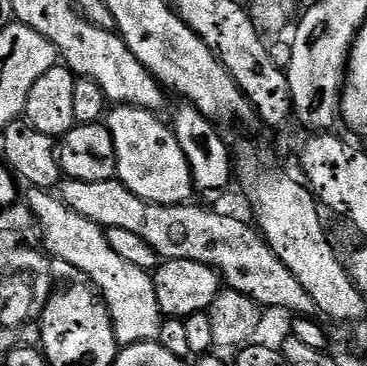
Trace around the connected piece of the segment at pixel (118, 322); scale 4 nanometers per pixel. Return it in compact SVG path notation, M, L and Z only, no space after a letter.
M30 188L28 192L27 204L37 218L40 236L43 238L43 245L44 241L46 245L44 248L54 258L57 256L59 260L74 265L81 272L78 274L84 275L96 285L113 320L118 346L156 341L163 318L155 299L152 276L146 270L127 263L127 259L119 259L119 255L111 251L111 243L107 243L106 230L91 223L91 219L83 219L83 215L71 211L61 202L60 196L34 188Z

